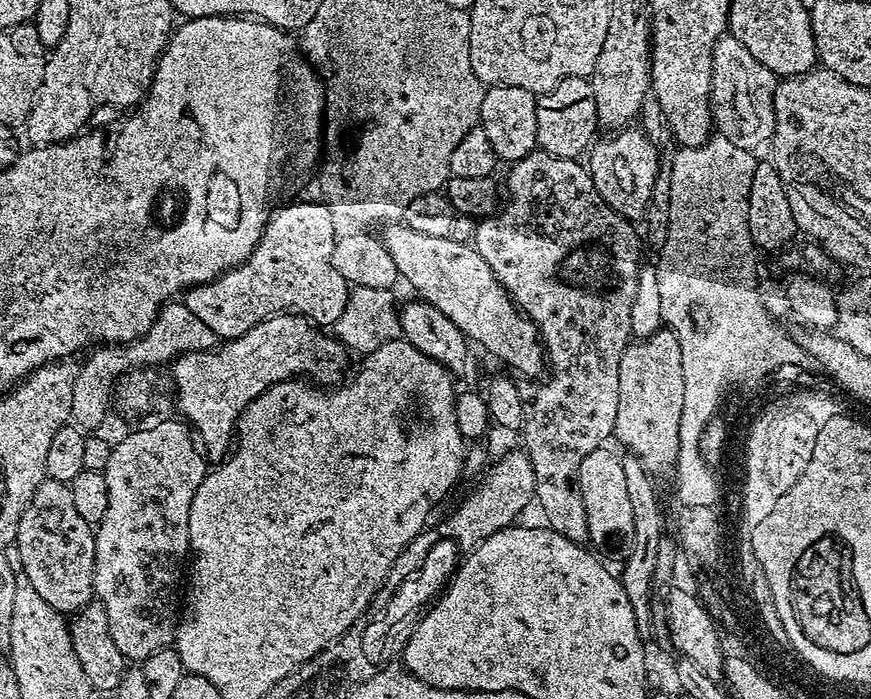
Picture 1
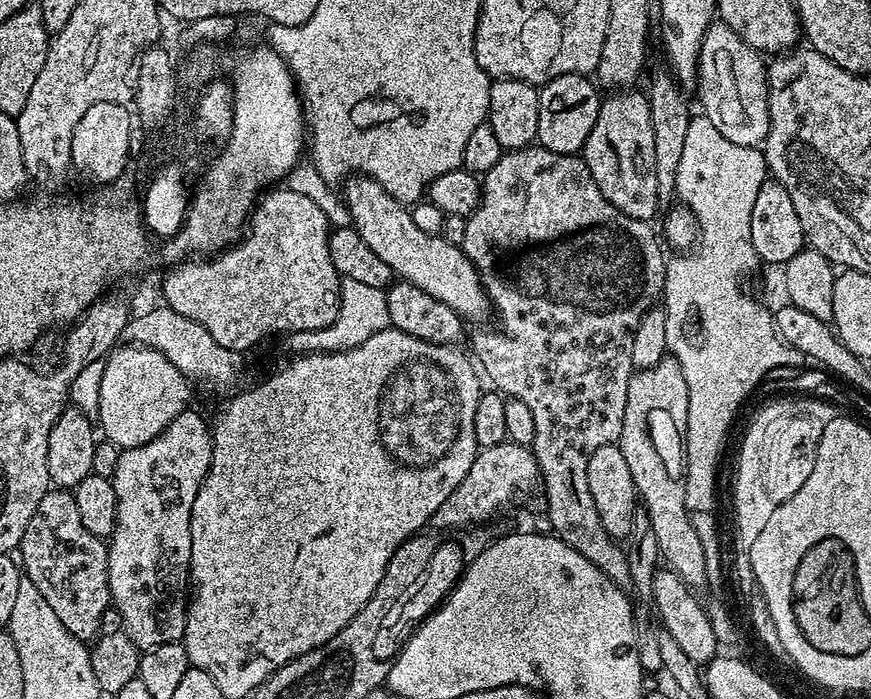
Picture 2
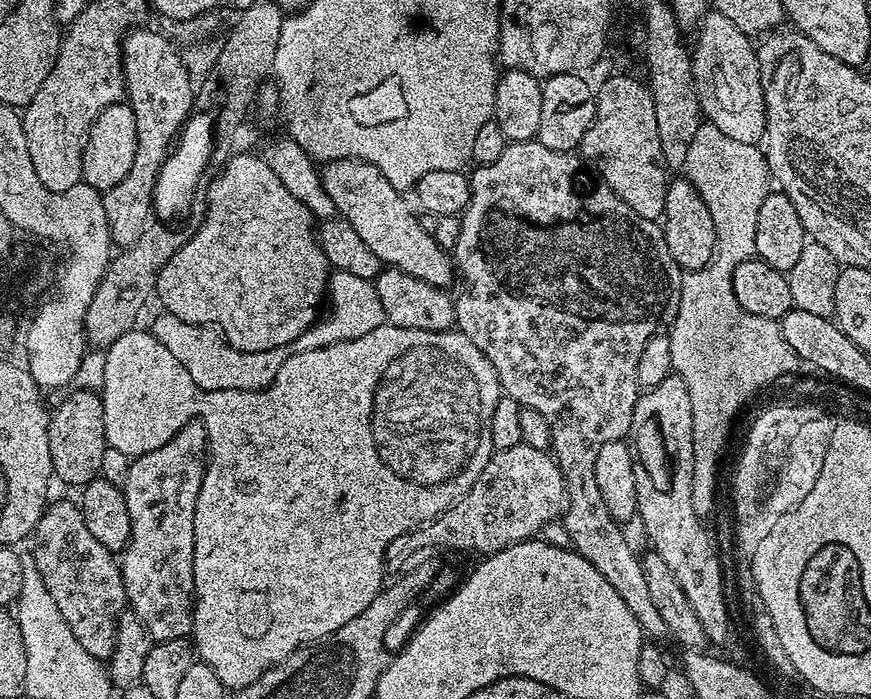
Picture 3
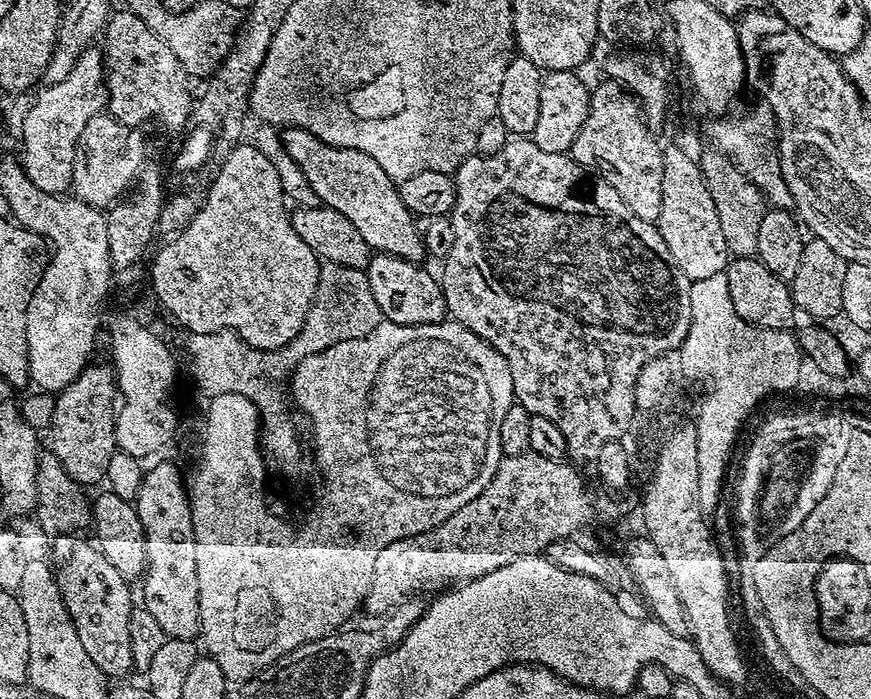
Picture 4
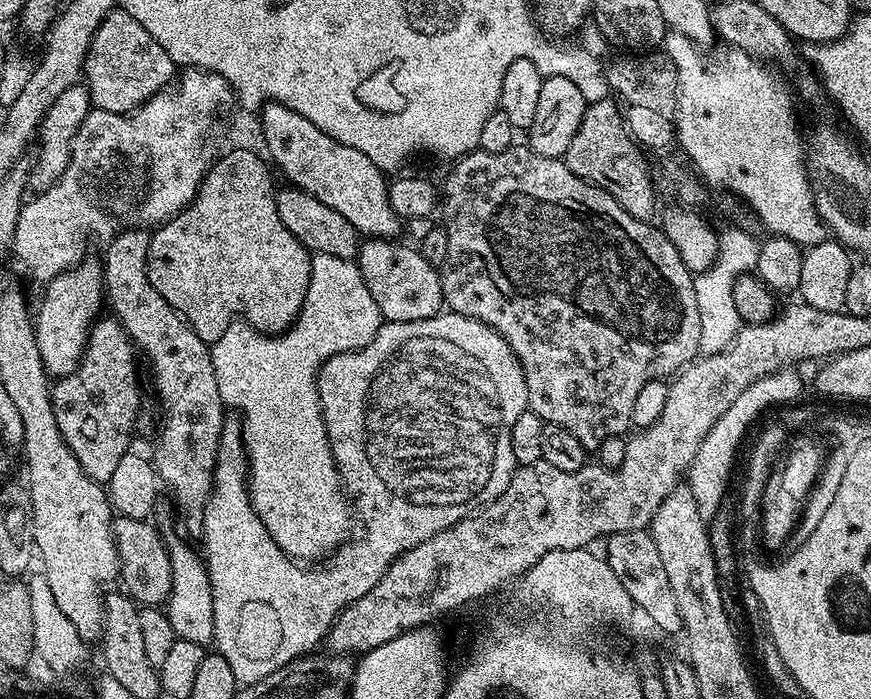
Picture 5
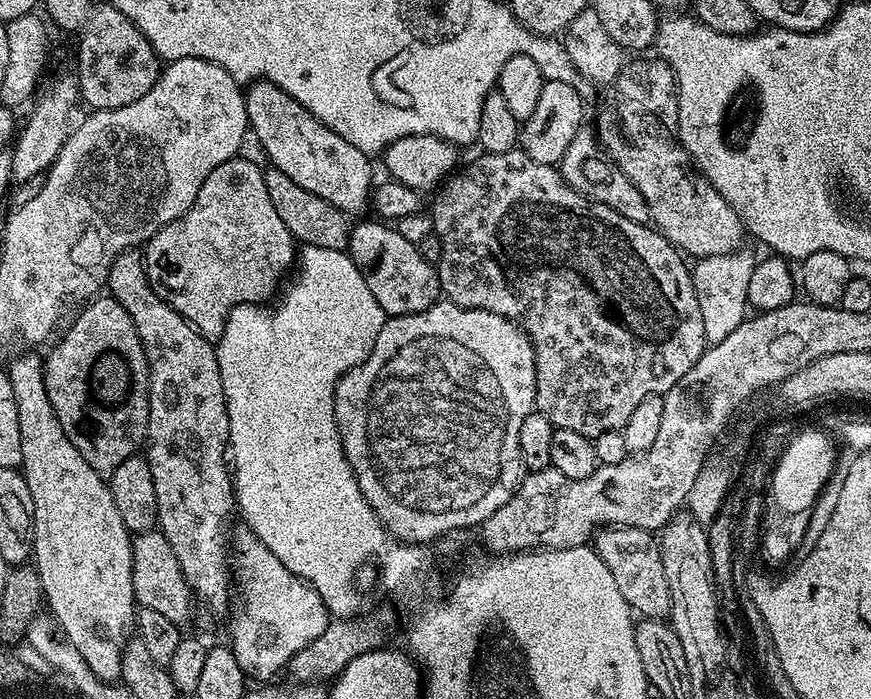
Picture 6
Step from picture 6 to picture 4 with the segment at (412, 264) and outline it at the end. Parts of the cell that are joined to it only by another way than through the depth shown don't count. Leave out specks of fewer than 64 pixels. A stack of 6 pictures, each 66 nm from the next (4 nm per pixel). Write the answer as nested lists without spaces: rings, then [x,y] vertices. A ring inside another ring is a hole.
[[[388,252],[373,255],[366,271],[370,294],[374,294],[374,302],[378,302],[383,319],[395,324],[439,324],[448,316],[441,281],[437,277],[435,280],[426,269],[420,267],[424,266],[412,260],[402,260]]]

